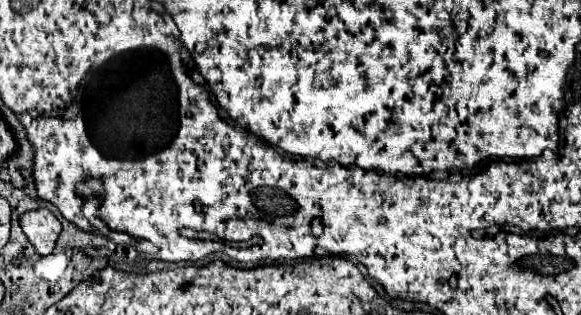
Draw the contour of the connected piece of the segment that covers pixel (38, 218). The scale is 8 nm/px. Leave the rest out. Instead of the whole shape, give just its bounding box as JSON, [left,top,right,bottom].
[21,208,63,256]

